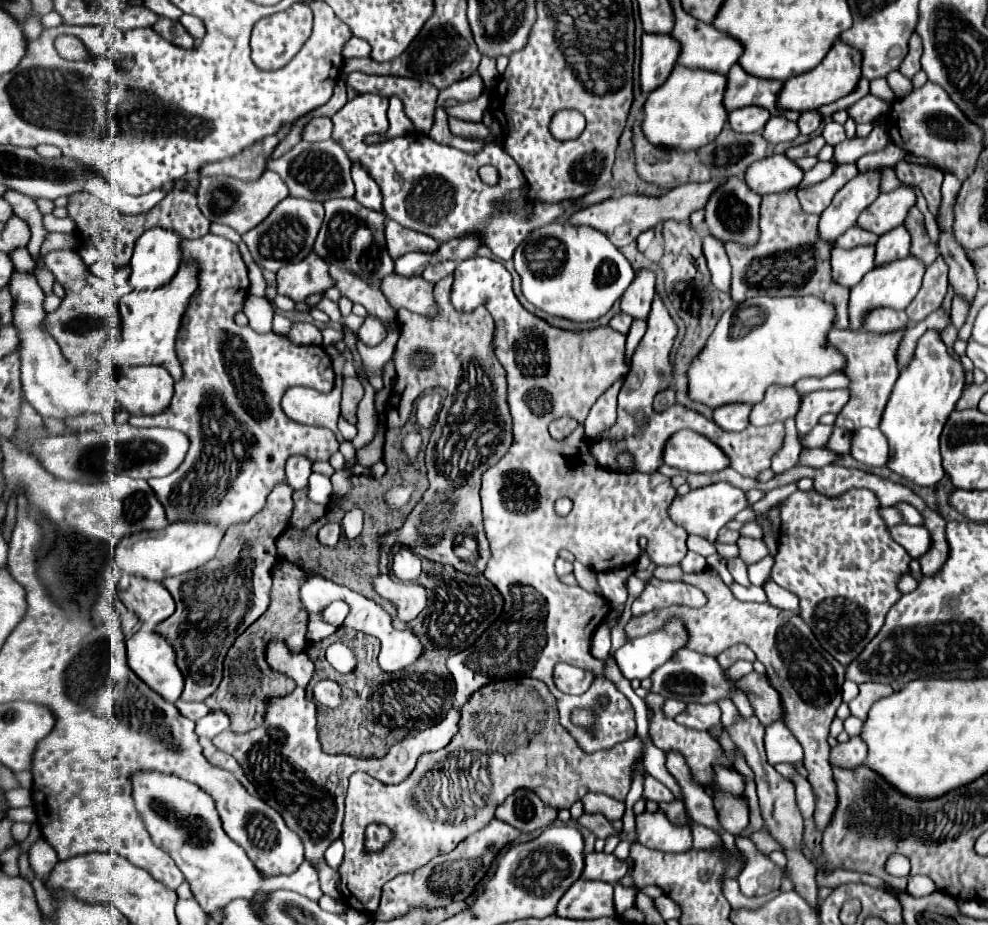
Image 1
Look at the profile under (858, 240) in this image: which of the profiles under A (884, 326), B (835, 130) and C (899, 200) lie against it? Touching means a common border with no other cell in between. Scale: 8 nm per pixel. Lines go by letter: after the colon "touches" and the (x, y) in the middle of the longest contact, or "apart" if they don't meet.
A: apart
B: apart
C: touches (867, 230)

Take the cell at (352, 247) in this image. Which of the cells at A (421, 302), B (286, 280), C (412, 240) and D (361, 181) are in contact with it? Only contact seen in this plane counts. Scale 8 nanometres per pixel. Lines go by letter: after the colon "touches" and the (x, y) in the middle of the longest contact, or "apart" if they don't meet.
A: touches (384, 277)
B: touches (320, 257)
C: touches (385, 241)
D: touches (366, 207)

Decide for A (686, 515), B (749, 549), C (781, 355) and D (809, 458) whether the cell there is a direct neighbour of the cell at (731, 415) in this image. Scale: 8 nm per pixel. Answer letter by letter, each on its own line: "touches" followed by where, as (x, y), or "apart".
A: apart
B: apart
C: touches (732, 403)
D: apart

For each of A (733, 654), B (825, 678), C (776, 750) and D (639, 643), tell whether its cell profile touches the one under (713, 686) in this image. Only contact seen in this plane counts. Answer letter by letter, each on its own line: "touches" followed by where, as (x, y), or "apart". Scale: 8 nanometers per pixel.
A: touches (719, 664)
B: touches (701, 652)
C: apart
D: touches (667, 660)

